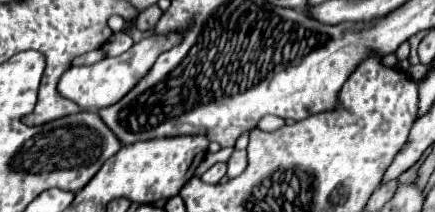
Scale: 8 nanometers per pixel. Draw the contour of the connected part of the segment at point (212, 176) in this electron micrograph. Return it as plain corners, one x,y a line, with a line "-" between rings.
217,163
217,165
213,165
209,171
205,171
201,179
203,179
205,183
219,183
219,181
225,177
225,173
227,173
227,165
225,165
225,163

